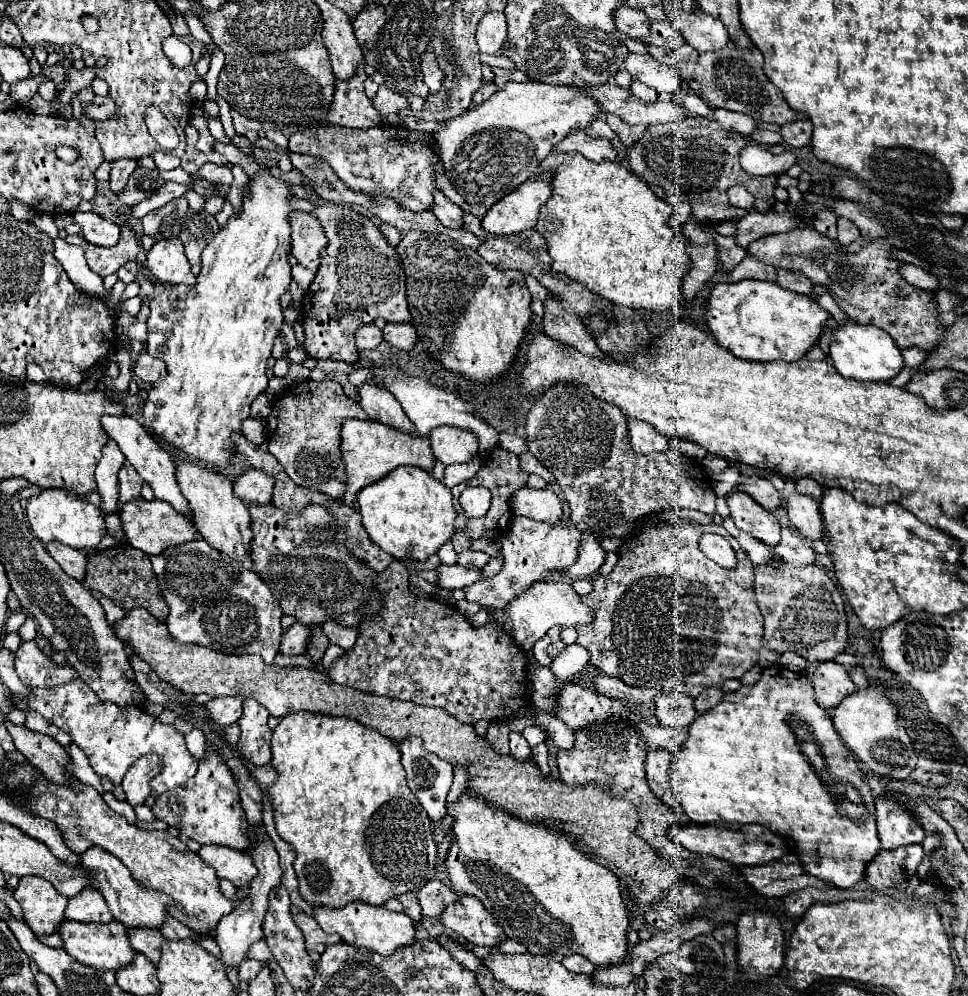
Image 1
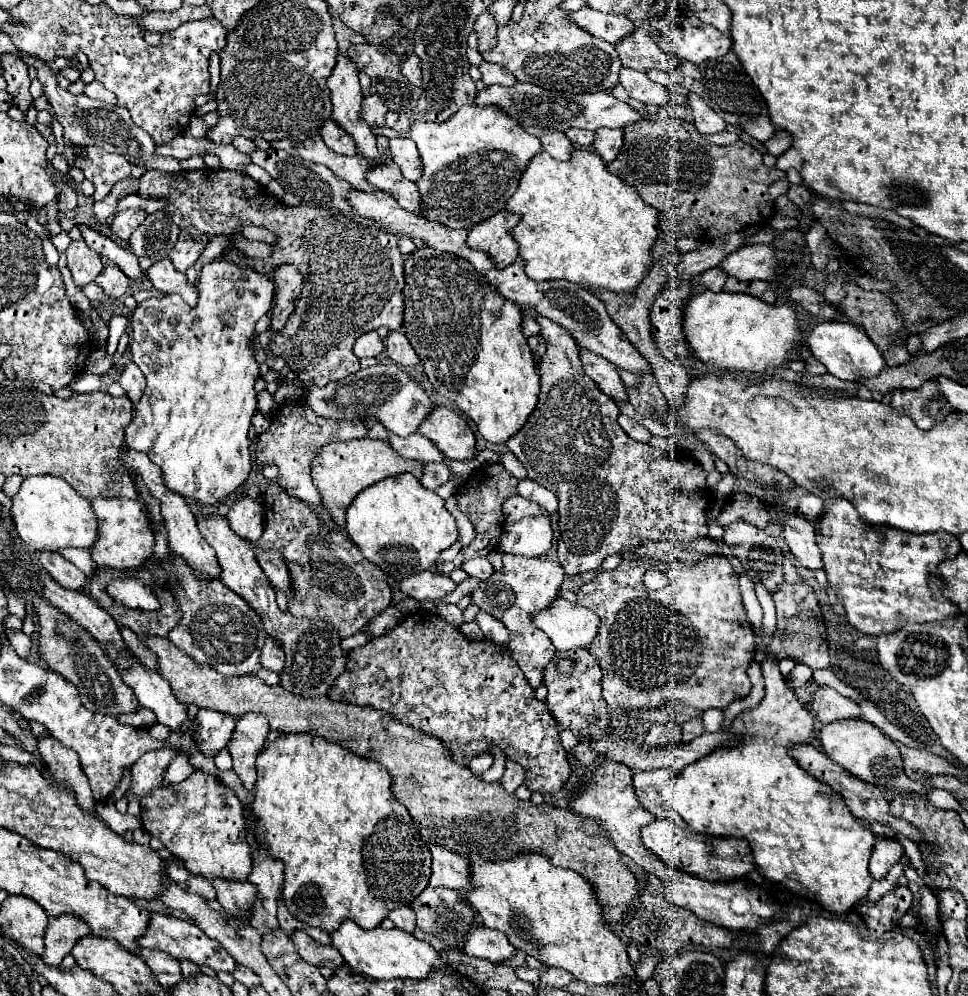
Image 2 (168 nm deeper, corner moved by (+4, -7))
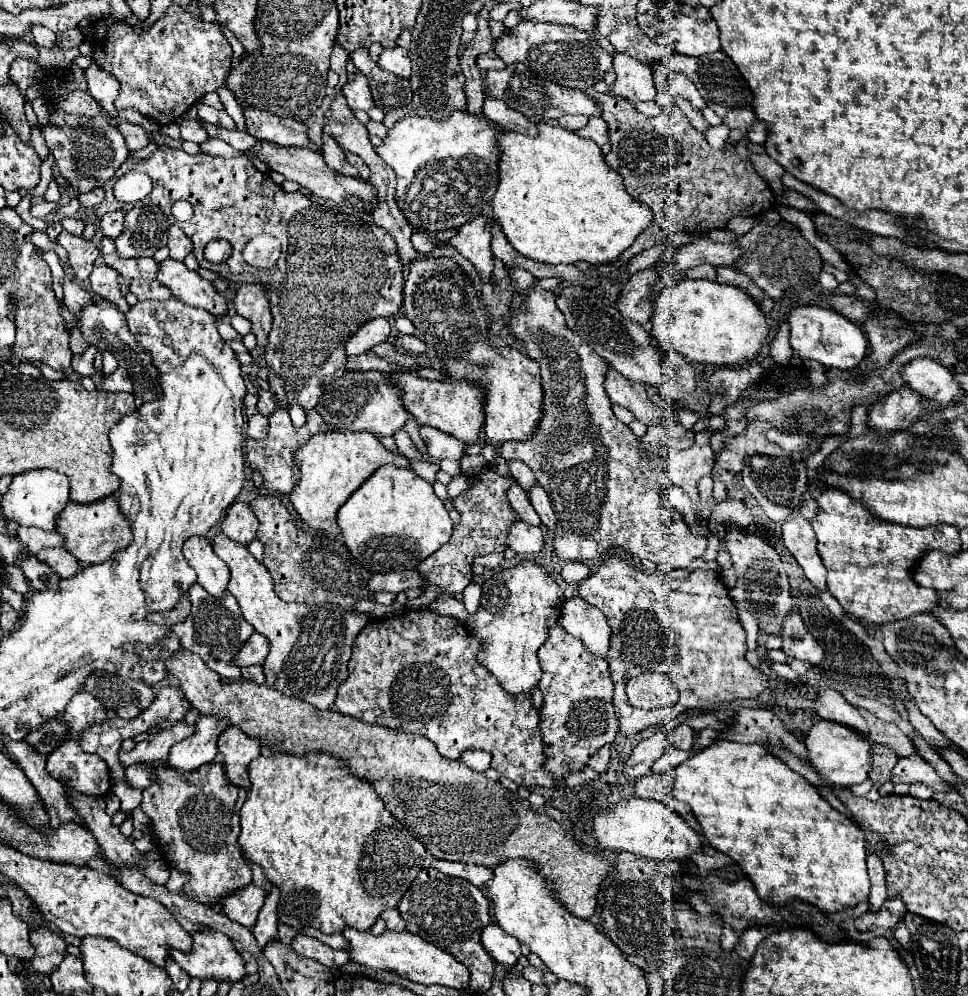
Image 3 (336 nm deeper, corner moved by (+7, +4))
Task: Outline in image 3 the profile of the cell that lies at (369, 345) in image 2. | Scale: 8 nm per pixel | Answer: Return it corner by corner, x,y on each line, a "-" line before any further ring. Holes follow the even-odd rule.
371,319
369,323
365,323
345,345
349,357
351,355
359,355
359,353
365,353
369,351
371,347
375,347
377,343
383,343
391,333
391,325
387,319

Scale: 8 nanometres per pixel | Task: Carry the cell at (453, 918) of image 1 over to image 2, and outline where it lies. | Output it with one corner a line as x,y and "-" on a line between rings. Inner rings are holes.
476,924
476,928
472,928
472,934
468,934
464,952
474,958
484,958
494,964
504,964
508,958
516,954
516,948
508,942
508,938
502,932

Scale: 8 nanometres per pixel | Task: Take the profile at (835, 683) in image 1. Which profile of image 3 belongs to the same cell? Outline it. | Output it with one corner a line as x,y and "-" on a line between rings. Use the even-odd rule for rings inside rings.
823,689
817,695
817,715
821,719
835,719
847,727
857,729
859,733
869,733
867,729
867,721
861,717
857,707
851,707
851,703
845,701
845,697
833,689

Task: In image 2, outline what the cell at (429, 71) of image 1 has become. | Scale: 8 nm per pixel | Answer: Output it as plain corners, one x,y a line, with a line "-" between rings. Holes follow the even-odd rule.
408,54
402,64
400,64
400,72
414,84
414,86
420,86
420,80
422,80
422,74
420,74
420,58
416,54

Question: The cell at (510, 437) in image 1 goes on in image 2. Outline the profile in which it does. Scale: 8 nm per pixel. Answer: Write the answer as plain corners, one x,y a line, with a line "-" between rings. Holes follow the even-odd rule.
510,452
502,454
502,466
504,466
506,472
510,472
514,478
518,478
518,480
524,480
524,478
526,478
524,466
522,466
520,460
516,460
516,456
512,456

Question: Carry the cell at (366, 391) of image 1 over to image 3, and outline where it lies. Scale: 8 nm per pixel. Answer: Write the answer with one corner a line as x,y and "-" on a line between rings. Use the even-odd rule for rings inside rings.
419,427
419,433
425,441
427,453
435,459
457,459
459,461
465,455
467,445
443,431
437,431
433,427

